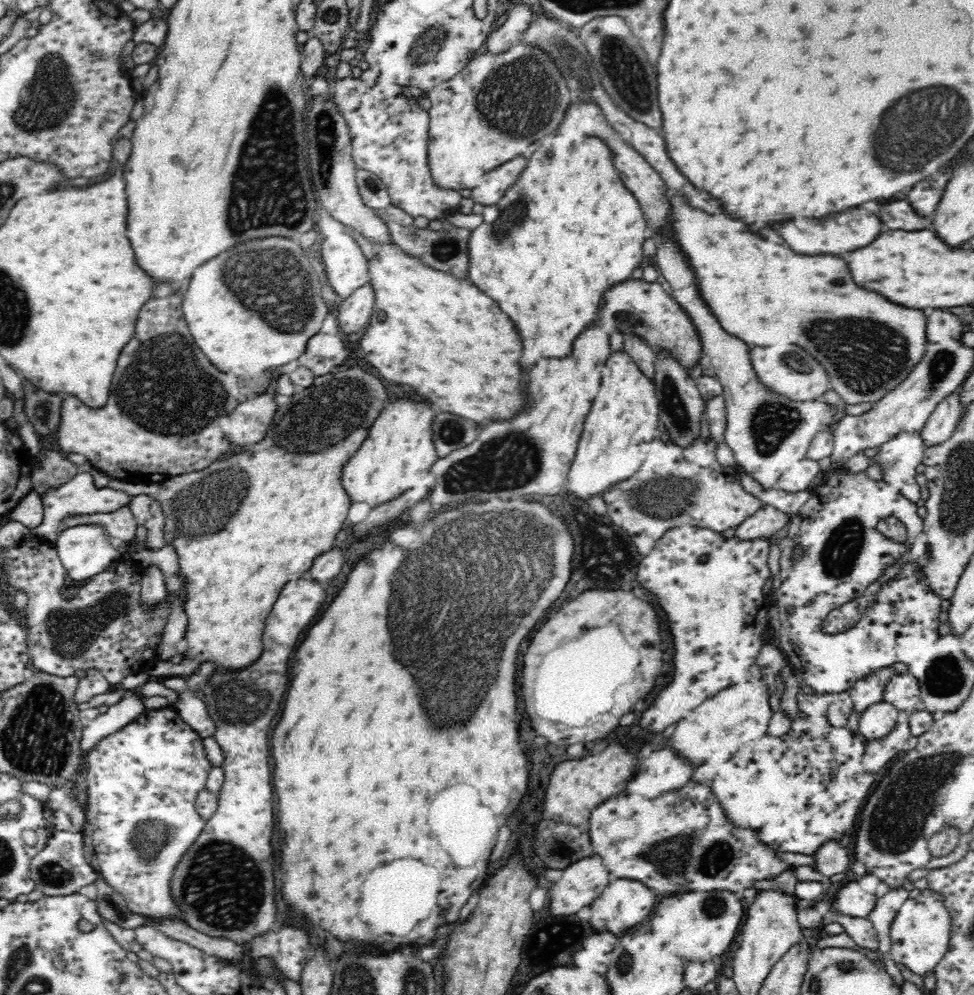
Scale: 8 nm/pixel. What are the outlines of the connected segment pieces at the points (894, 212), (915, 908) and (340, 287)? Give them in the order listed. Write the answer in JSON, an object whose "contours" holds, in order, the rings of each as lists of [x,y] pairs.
{"contours":[[[[892,202],[886,204],[880,212],[880,216],[884,218],[886,226],[894,228],[894,230],[926,230],[932,228],[932,216],[918,216],[916,208],[912,208],[910,202]]],[[[921,893],[916,898],[908,897],[896,912],[891,925],[893,943],[890,958],[922,976],[934,971],[948,950],[951,928],[951,916],[945,901]]],[[[340,232],[322,241],[321,254],[324,255],[325,267],[328,269],[329,282],[333,284],[333,288],[342,300],[371,280],[370,260],[366,258],[360,244],[349,232]]]]}

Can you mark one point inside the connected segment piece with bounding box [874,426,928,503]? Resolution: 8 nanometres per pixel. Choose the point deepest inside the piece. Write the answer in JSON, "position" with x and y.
{"position":[902,453]}

